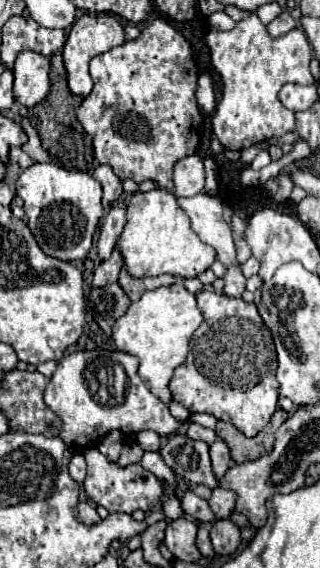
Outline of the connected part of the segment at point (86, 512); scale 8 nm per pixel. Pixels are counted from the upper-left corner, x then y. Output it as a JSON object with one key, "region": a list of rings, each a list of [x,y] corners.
{"region":[[[86,501],[78,505],[78,519],[80,519],[84,525],[96,525],[96,523],[102,521],[100,515],[96,513],[96,509],[90,507]]]}

